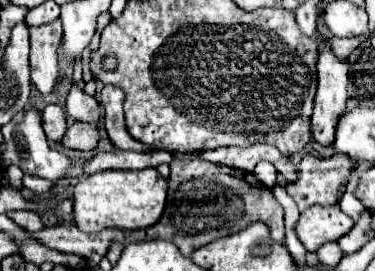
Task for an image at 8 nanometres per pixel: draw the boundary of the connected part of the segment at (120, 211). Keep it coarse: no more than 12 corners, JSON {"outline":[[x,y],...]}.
{"outline":[[107,169],[75,185],[85,233],[141,229],[161,217],[157,169]]}

